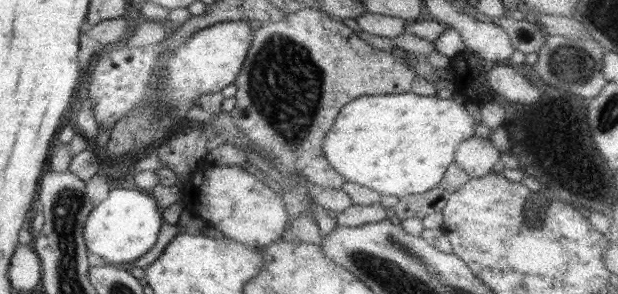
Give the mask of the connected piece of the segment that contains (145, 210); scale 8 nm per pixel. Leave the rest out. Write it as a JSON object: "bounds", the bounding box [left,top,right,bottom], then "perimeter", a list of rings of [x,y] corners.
{"bounds":[83,188,163,265],"perimeter":[[[114,188],[87,215],[83,226],[85,247],[107,265],[132,263],[153,247],[163,222],[161,209],[149,193]]]}

